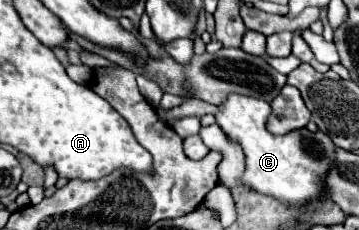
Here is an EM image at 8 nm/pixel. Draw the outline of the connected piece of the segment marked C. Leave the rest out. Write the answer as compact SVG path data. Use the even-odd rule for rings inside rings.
M233 93L227 95L227 99L219 105L219 111L215 113L217 125L223 127L223 133L229 139L237 141L245 153L245 171L241 175L241 183L293 205L305 205L319 197L325 197L327 193L323 191L323 177L329 165L335 161L333 141L321 131L311 133L307 129L291 131L283 137L271 135L265 129L269 115L271 107L267 101Z

